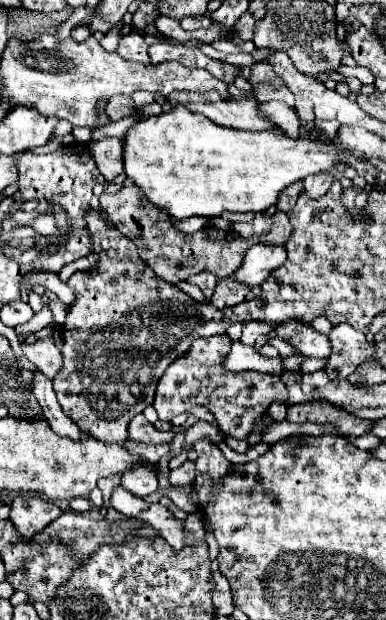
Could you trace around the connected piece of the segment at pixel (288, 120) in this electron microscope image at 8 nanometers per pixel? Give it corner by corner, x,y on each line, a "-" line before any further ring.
268,101
268,103
260,103
260,109
262,109
264,117
270,119
276,127
284,129
286,135
291,138
299,137
300,121
298,121
298,115
292,107
288,107
282,101

